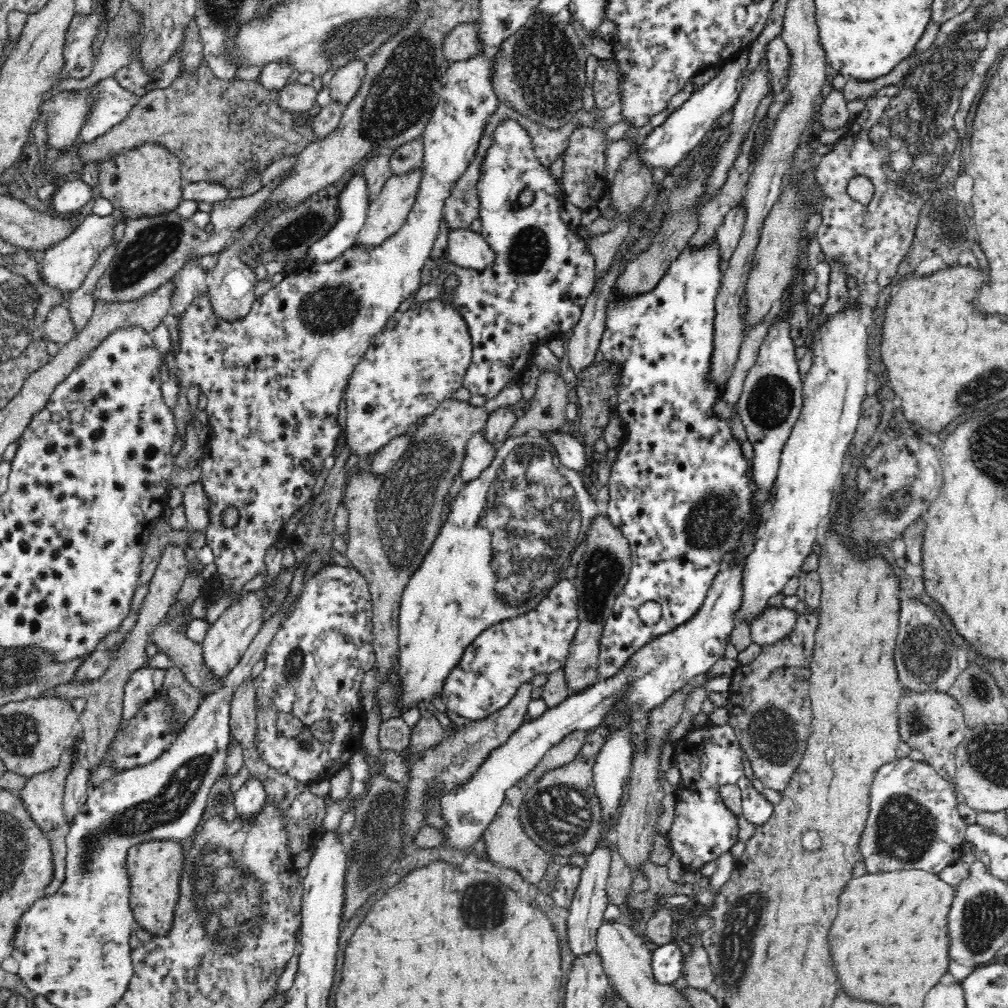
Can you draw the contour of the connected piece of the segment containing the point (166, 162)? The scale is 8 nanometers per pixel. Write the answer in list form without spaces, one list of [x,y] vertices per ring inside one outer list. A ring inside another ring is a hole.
[[[144,142],[140,146],[126,148],[94,165],[98,168],[100,196],[110,201],[114,208],[123,210],[126,218],[162,214],[174,210],[182,200],[180,161],[159,142]]]

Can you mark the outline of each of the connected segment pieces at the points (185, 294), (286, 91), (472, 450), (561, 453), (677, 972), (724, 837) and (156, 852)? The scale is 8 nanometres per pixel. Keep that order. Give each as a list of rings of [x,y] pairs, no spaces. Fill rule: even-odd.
[[[192,259],[176,272],[176,292],[172,296],[172,310],[170,310],[170,313],[177,319],[193,299],[196,299],[201,292],[209,289],[207,283],[209,272],[198,267],[196,264],[198,264],[198,261]]]
[[[293,75],[289,82],[280,90],[279,102],[284,110],[298,112],[298,110],[312,111],[319,93],[318,82],[311,85],[300,84],[297,76]]]
[[[483,431],[474,434],[466,445],[464,460],[461,464],[462,482],[466,484],[480,476],[480,472],[490,466],[496,452],[496,445],[488,443],[484,439]]]
[[[568,430],[556,434],[546,433],[546,437],[555,446],[559,462],[569,470],[581,474],[582,470],[591,463],[592,459],[586,458],[584,444],[578,442]]]
[[[676,940],[659,945],[651,959],[654,978],[662,984],[672,984],[683,974],[685,956]]]
[[[729,724],[714,727],[706,726],[698,729],[690,744],[683,748],[674,748],[672,763],[681,773],[681,783],[677,786],[675,792],[677,803],[675,805],[674,821],[667,838],[669,839],[670,849],[677,854],[686,870],[690,870],[690,872],[700,870],[708,862],[712,862],[720,854],[724,854],[726,850],[730,850],[739,842],[738,816],[728,810],[726,804],[724,804],[719,792],[721,786],[735,784],[740,787],[742,792],[742,816],[748,822],[760,826],[770,818],[773,812],[773,804],[754,789],[751,780],[745,776],[741,744],[736,733],[734,733],[734,729]]]
[[[178,841],[166,842],[144,842],[140,845],[132,846],[127,850],[126,868],[130,879],[129,902],[137,926],[148,931],[152,935],[164,936],[172,928],[172,918],[178,901],[178,882],[182,864],[184,864],[183,843]]]

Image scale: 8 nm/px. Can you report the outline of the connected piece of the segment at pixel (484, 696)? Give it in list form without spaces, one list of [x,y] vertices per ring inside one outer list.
[[[560,578],[544,598],[524,614],[494,622],[490,628],[482,630],[476,638],[464,648],[462,658],[444,678],[440,696],[448,710],[464,716],[469,721],[479,721],[502,710],[526,683],[530,683],[537,674],[550,674],[564,666],[569,654],[570,644],[578,628],[577,590],[573,581]]]

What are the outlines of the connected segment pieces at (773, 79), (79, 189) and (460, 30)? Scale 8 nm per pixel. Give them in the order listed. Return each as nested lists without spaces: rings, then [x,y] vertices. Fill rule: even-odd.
[[[777,36],[767,46],[767,63],[769,64],[769,84],[772,86],[774,98],[786,90],[789,81],[789,68],[791,64],[791,48]]]
[[[76,178],[55,188],[50,205],[60,215],[72,214],[88,204],[90,198],[92,198],[92,188],[84,180]]]
[[[478,20],[456,24],[446,37],[443,53],[450,63],[468,60],[484,50]]]

